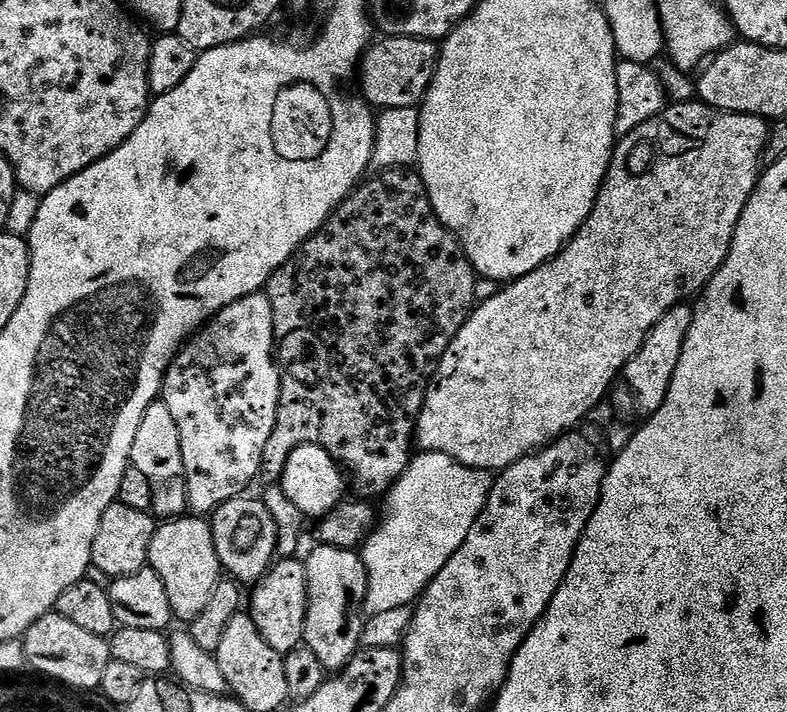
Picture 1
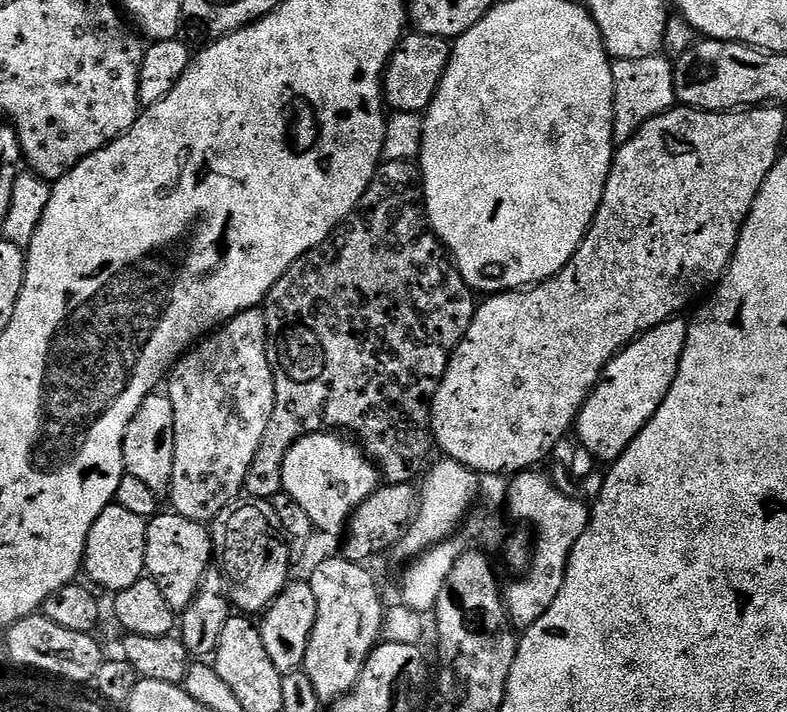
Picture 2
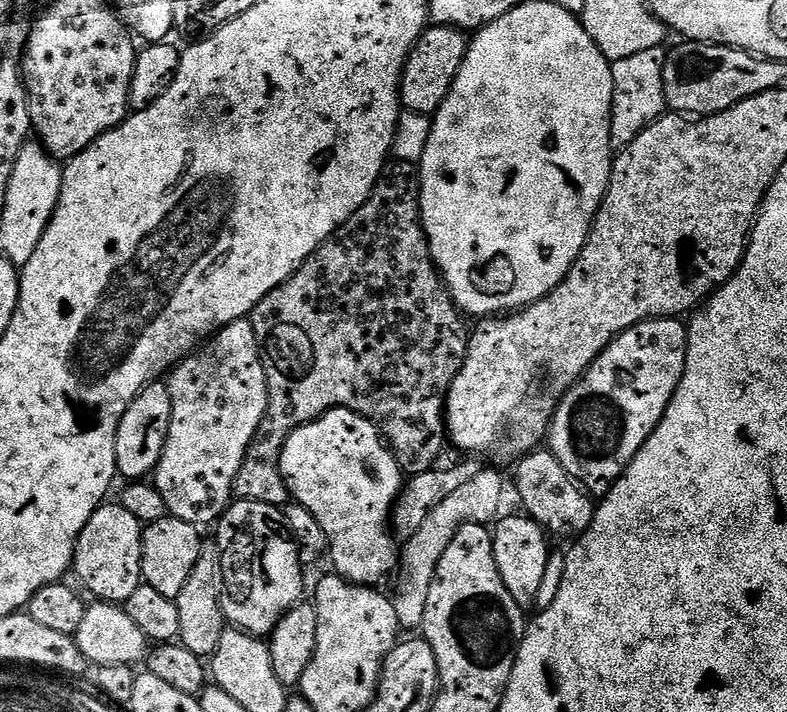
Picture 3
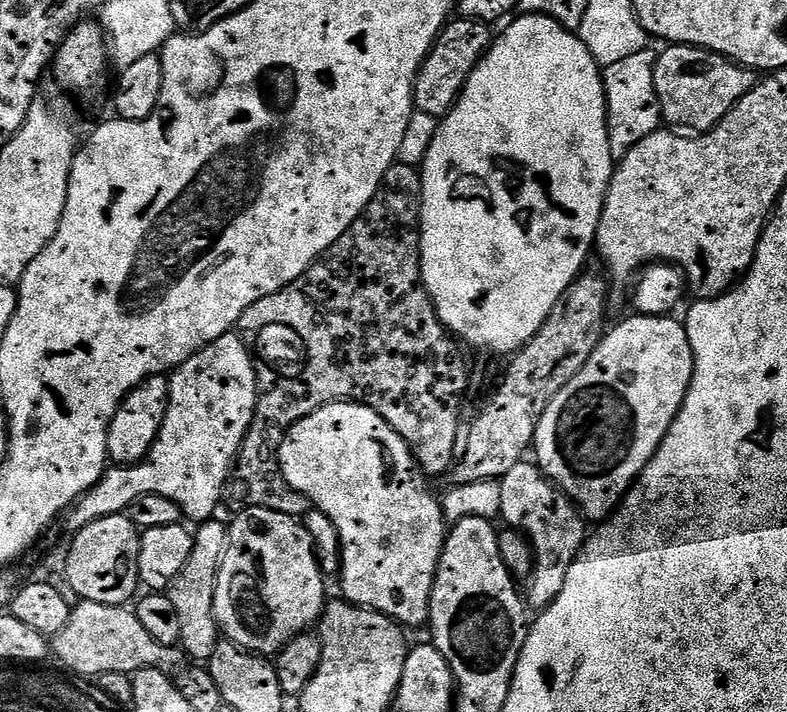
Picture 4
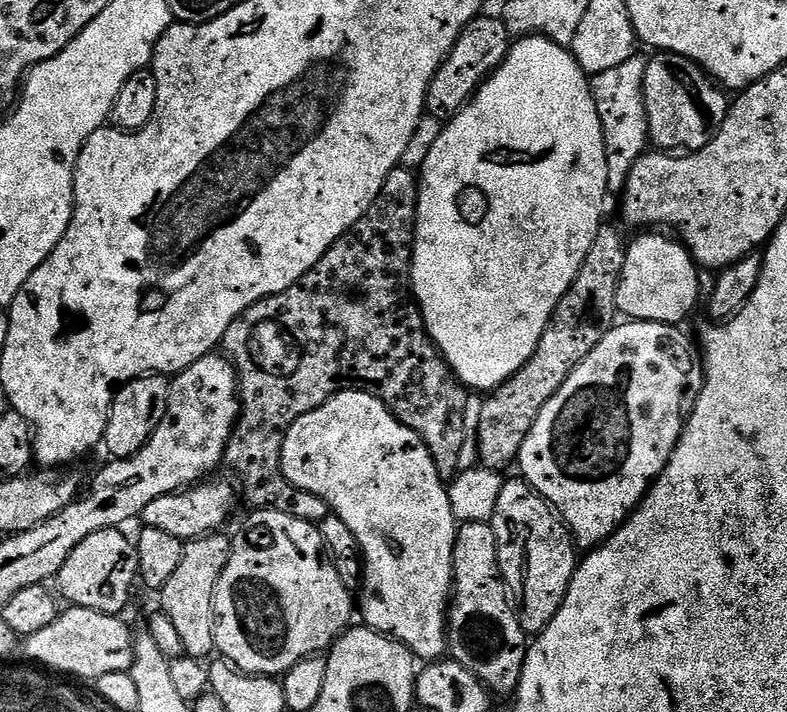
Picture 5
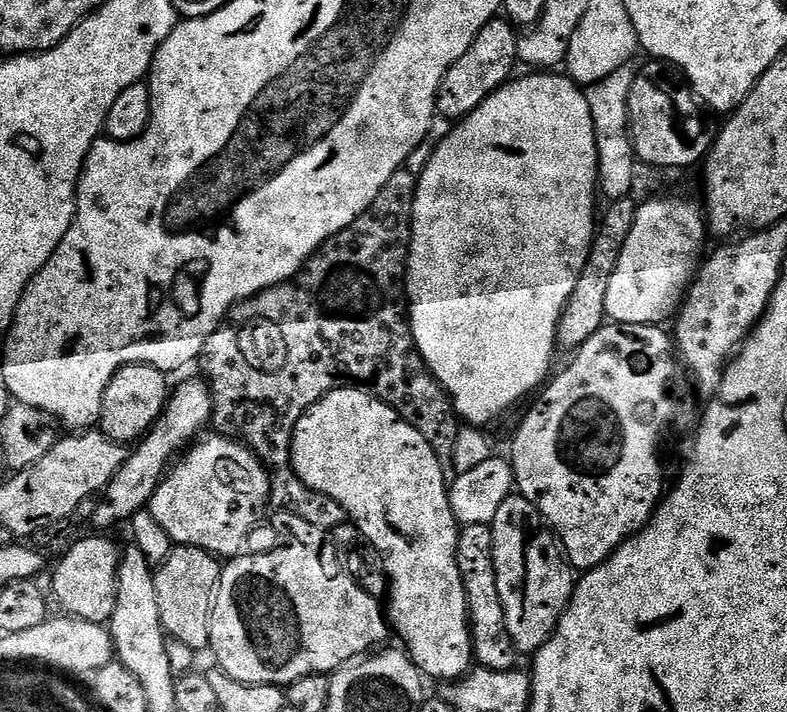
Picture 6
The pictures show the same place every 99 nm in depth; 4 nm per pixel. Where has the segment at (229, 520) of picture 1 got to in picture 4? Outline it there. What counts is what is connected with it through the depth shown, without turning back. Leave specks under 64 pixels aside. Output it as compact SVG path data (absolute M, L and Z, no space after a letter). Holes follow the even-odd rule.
M265 508L235 513L228 524L228 549L220 563L214 614L221 633L239 648L265 658L275 657L295 637L309 631L324 614L326 577L320 571L310 534L295 516Z

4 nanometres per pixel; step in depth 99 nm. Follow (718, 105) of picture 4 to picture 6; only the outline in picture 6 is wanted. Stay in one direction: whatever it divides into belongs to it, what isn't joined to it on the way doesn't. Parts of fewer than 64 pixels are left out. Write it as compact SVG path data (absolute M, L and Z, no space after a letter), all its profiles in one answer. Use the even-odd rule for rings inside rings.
M663 62L645 63L634 82L634 90L630 90L630 122L637 161L641 165L649 164L652 168L688 168L691 164L699 165L712 151L714 132L704 125L702 117L696 116L696 108L698 104L692 89L682 87L681 77L672 65Z

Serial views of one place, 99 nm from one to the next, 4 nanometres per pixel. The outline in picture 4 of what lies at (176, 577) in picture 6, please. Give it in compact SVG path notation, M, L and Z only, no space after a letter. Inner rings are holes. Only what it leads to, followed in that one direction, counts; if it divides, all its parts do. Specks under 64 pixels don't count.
M213 518L203 521L195 529L192 538L192 549L186 566L182 566L178 578L166 590L170 602L178 613L180 625L182 625L182 638L179 647L185 657L194 659L196 662L206 662L214 654L214 650L220 645L222 633L220 625L216 622L214 614L214 594L218 586L218 574L220 563L228 549L228 524L220 521L220 518Z

